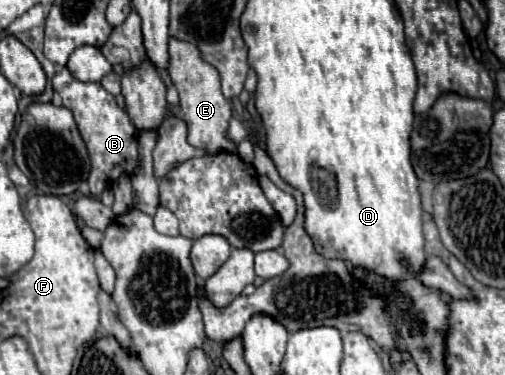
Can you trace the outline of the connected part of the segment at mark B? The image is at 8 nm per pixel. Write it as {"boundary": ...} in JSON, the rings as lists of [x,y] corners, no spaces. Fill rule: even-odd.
{"boundary":[[[64,67],[60,73],[52,77],[54,91],[62,97],[62,105],[74,113],[78,131],[88,147],[90,157],[90,175],[88,185],[92,195],[100,195],[104,189],[110,187],[120,175],[132,173],[138,161],[138,131],[126,111],[118,107],[112,93],[108,93],[100,83],[82,83],[72,77],[72,73]]]}

